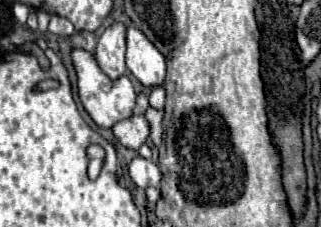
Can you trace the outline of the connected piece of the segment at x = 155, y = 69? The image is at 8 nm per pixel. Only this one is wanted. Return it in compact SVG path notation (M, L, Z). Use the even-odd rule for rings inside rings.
M135 26L127 30L127 68L145 88L165 82L165 58Z

